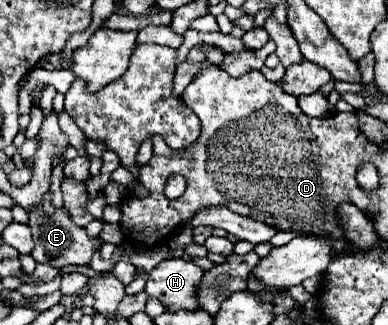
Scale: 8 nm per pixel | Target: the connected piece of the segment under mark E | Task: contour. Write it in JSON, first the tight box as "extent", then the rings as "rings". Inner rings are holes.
{"extent":[27,191,103,269],"rings":[[[47,191],[47,197],[43,197],[43,205],[39,205],[39,209],[29,209],[27,215],[29,215],[27,225],[31,227],[31,233],[35,237],[35,249],[31,251],[31,255],[37,263],[51,265],[57,269],[61,269],[65,265],[91,267],[91,257],[103,245],[103,241],[99,237],[89,237],[85,227],[75,225],[71,221],[71,217],[67,215],[65,207],[61,207],[61,209],[55,207],[51,203],[51,191]]]}

